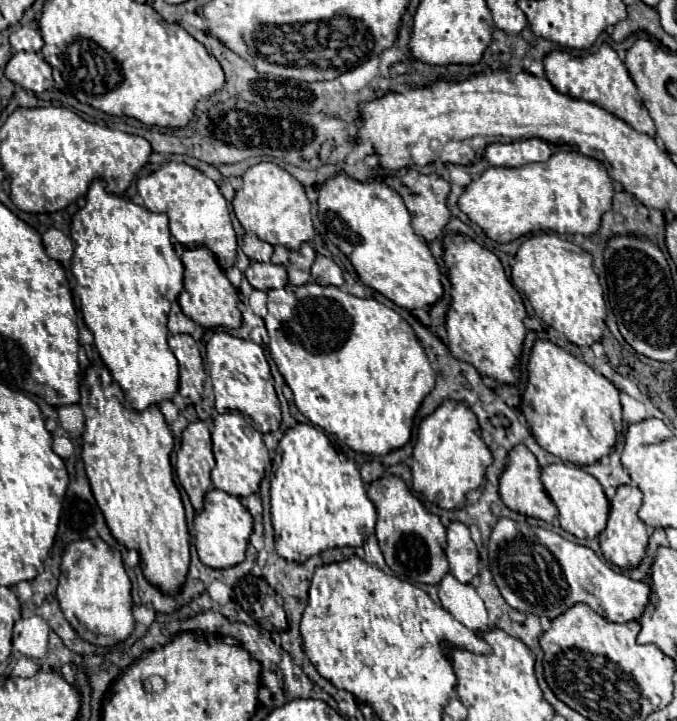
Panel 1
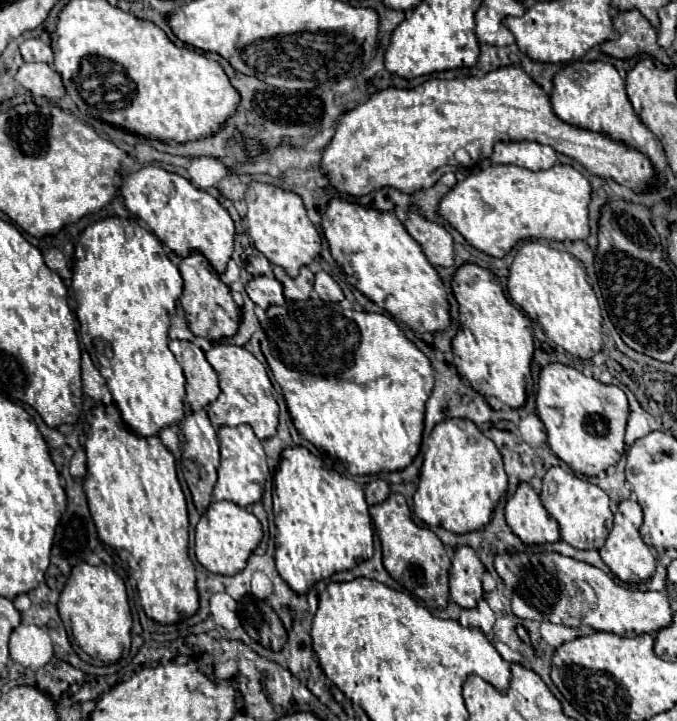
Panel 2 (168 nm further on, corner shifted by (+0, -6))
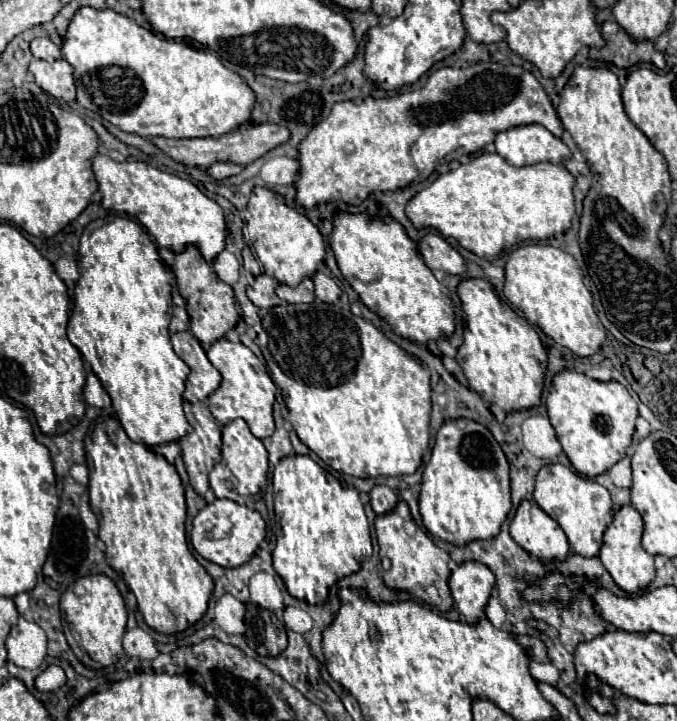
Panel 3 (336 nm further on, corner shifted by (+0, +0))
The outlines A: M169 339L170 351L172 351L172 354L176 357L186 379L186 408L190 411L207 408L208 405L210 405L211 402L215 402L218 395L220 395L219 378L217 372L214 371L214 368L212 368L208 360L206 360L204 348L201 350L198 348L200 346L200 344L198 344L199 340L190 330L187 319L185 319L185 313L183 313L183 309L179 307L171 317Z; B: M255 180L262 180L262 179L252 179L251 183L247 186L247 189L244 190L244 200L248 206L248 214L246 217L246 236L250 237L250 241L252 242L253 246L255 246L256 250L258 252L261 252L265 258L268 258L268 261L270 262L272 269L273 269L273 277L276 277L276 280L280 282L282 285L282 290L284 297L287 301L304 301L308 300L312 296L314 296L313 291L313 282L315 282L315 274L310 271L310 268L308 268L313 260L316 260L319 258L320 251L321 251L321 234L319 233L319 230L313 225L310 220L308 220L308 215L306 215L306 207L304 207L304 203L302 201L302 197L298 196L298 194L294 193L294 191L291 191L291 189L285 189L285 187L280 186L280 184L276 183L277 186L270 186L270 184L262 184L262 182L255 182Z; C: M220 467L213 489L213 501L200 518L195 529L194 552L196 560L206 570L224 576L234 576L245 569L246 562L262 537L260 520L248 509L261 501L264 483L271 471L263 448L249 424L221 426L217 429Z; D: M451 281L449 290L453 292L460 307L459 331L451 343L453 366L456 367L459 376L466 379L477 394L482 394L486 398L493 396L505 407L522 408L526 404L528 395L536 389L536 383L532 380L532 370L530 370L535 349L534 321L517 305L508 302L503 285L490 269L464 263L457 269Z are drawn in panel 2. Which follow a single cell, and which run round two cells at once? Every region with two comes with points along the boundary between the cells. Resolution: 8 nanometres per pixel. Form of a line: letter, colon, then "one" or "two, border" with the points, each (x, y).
A: two, border (170, 340), (178, 338), (197, 343)
B: two, border (272, 266), (278, 265), (290, 277), (293, 277), (305, 265), (307, 266)
C: two, border (213, 501), (233, 501), (237, 505), (247, 508)
D: one

